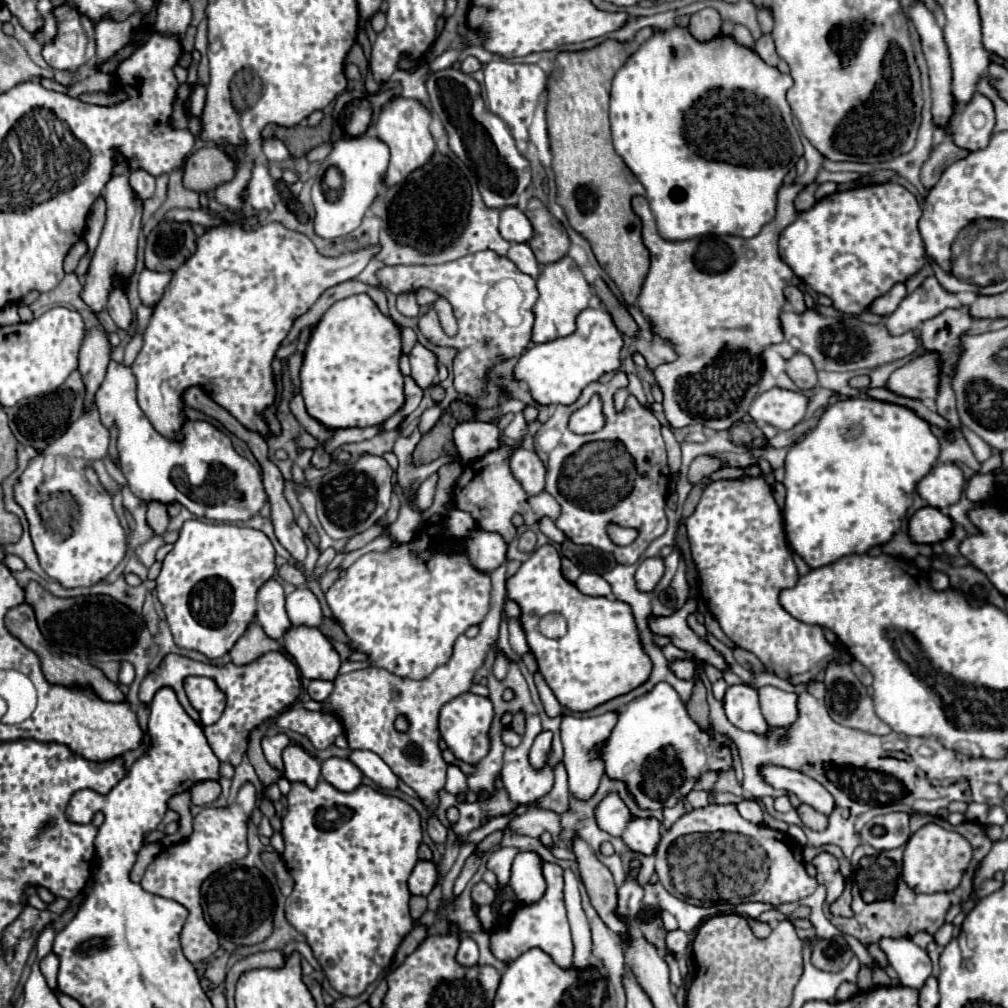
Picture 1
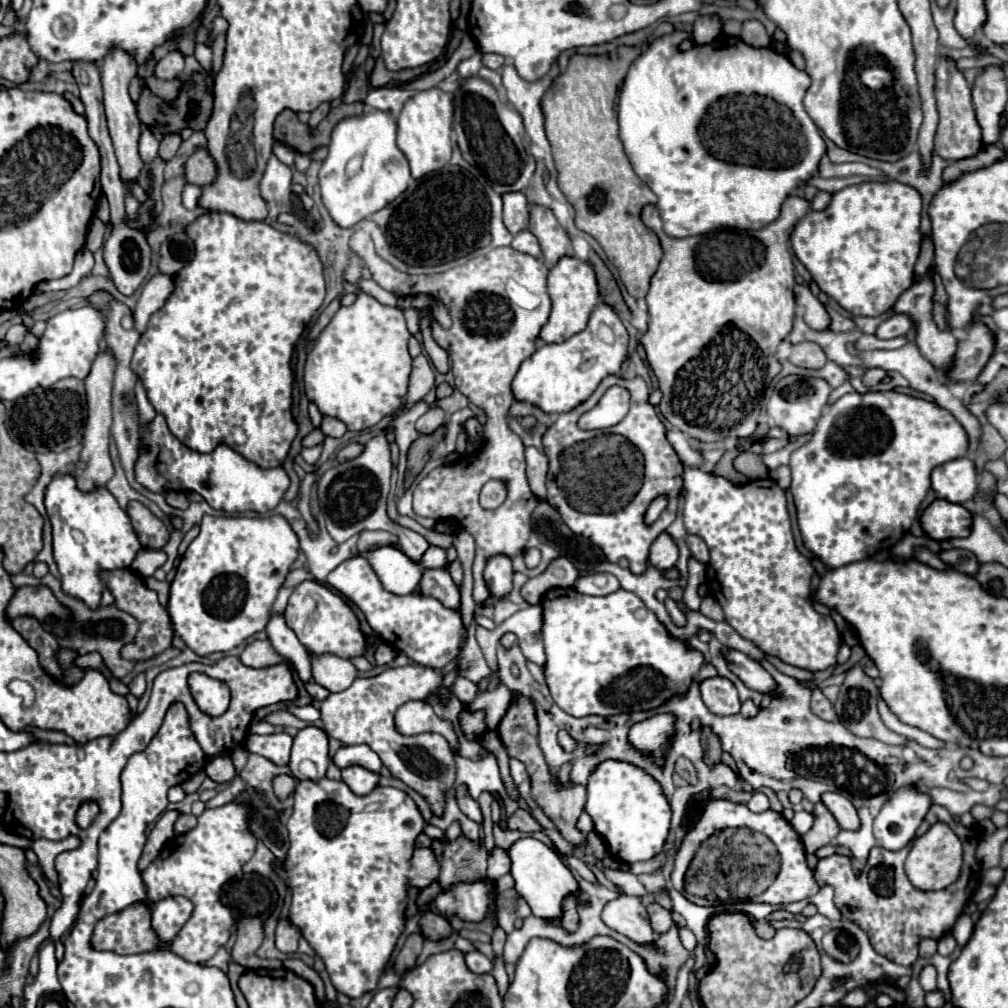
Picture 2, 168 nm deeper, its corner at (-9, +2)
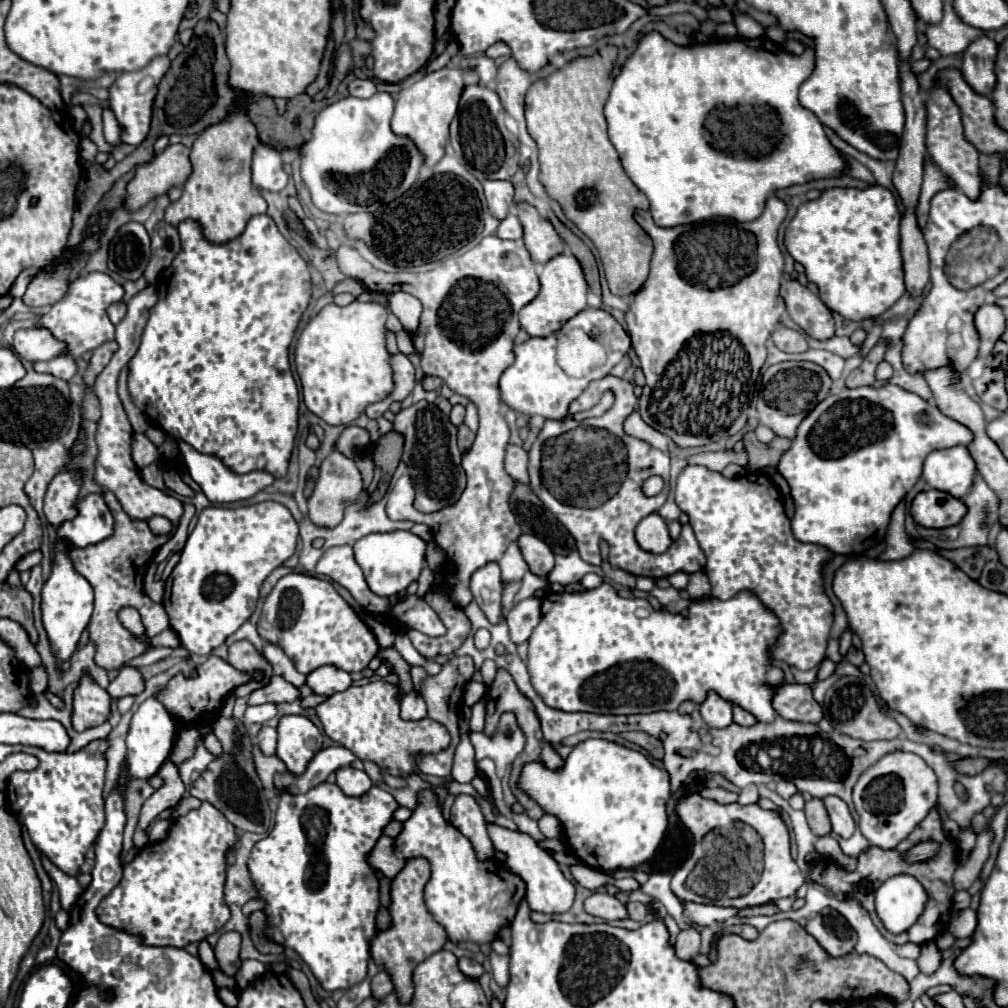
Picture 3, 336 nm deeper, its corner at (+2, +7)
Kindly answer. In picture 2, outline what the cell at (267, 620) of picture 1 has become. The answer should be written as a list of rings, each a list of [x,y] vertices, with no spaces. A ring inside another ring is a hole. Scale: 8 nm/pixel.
[[[273,614],[267,628],[265,628],[273,648],[289,660],[289,664],[295,668],[299,678],[303,682],[311,680],[311,660],[307,648],[299,642],[295,632],[287,626],[283,614]]]

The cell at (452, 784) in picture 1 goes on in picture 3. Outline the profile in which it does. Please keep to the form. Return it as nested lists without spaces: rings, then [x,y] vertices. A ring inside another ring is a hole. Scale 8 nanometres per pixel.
[[[458,795],[450,809],[450,823],[474,845],[478,859],[494,857],[494,845],[486,833],[486,819],[472,795]]]

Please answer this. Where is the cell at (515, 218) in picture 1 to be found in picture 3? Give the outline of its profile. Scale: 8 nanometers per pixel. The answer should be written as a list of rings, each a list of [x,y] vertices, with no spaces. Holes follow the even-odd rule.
[[[484,181],[484,195],[490,213],[496,219],[504,219],[508,215],[508,207],[512,205],[514,187],[510,181]]]

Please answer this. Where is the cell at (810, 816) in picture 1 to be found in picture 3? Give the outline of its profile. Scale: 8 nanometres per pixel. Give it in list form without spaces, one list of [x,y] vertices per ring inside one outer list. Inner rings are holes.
[[[810,799],[804,807],[804,813],[806,813],[810,829],[816,835],[830,835],[832,833],[830,819],[828,819],[828,813],[826,813],[826,807],[824,807],[822,799]]]

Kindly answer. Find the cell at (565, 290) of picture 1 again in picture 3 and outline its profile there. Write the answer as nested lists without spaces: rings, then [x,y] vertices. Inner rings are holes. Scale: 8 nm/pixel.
[[[558,255],[548,261],[540,273],[540,293],[528,305],[524,305],[524,309],[520,309],[520,325],[532,337],[546,337],[588,307],[586,295],[588,285],[578,259],[574,255]]]

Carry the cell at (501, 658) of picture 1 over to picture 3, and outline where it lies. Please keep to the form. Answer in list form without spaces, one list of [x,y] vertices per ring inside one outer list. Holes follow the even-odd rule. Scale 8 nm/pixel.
[[[488,563],[472,575],[470,591],[490,623],[498,623],[502,617],[502,589],[498,563]]]

